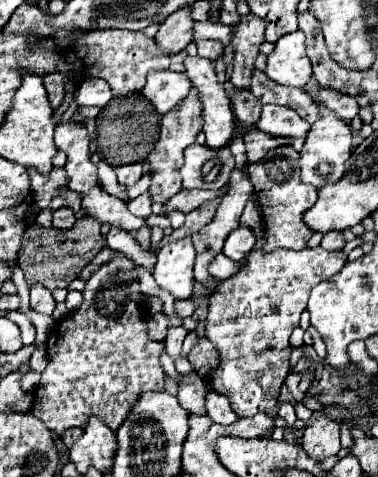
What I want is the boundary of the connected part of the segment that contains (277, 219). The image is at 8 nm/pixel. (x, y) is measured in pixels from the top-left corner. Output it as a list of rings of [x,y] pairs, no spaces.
[[[278,147],[272,149],[266,159],[252,163],[248,167],[250,181],[254,185],[254,195],[262,207],[262,221],[264,221],[264,247],[262,251],[274,249],[306,249],[314,231],[304,225],[302,215],[316,203],[318,189],[312,185],[302,183],[300,179],[300,165],[298,165],[298,151],[294,147]]]

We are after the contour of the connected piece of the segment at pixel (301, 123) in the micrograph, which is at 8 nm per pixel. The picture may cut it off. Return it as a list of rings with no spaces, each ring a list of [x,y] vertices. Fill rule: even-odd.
[[[264,105],[256,127],[276,137],[306,137],[312,125],[288,107]]]

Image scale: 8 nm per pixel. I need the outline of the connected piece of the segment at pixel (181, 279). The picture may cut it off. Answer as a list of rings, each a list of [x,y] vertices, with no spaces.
[[[190,237],[174,243],[166,243],[158,251],[158,263],[154,267],[156,283],[170,291],[176,299],[190,299],[194,293],[194,259],[196,249]]]

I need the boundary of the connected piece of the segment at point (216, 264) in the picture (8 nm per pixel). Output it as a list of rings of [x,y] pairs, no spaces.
[[[218,255],[218,259],[214,259],[212,265],[210,265],[210,273],[214,273],[216,279],[222,279],[224,281],[224,279],[236,275],[238,273],[238,267],[240,265],[236,261],[228,259],[226,255]]]

